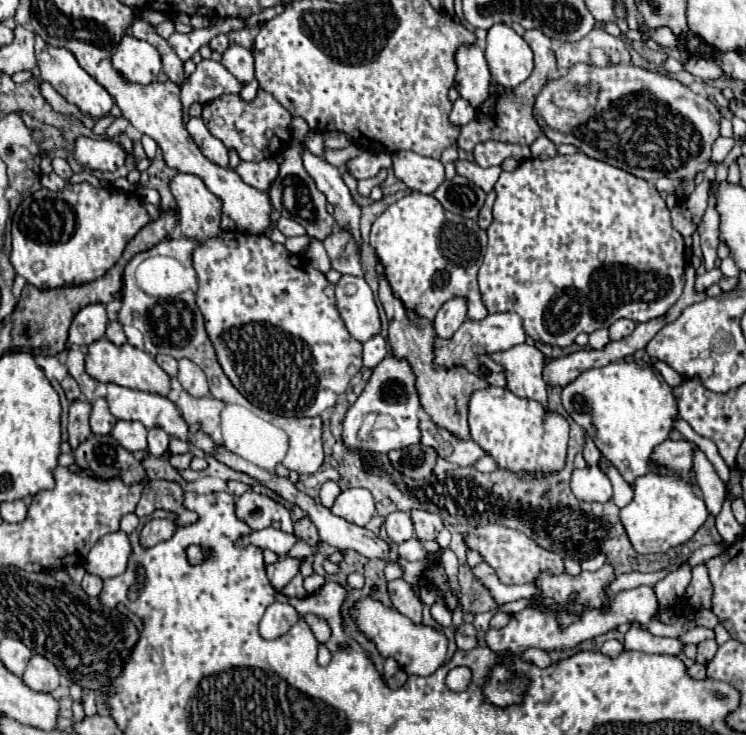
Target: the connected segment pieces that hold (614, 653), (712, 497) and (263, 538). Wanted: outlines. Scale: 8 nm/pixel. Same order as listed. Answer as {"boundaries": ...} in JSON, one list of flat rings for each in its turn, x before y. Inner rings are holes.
{"boundaries":[[[612,639,612,641,606,641,606,643,600,647,600,651,602,651,604,655,608,655,608,657,618,657,618,655,624,651,624,647,622,647,620,641]],[[698,449,694,453,694,473,698,479,698,487,702,491,704,503,712,515,718,515,722,509,722,503,726,499,726,483,716,473,714,465,706,459,706,455]],[[268,527,264,531,252,531,250,535,250,543,260,547,260,549,270,549,274,551,276,555,288,555,290,547,298,541,296,535,288,535,280,529,274,529,274,527]]]}

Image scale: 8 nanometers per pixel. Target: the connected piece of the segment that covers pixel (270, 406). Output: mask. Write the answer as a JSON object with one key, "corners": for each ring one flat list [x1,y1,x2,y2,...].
{"corners":[[226,231,224,235,218,235,214,239,206,239,202,243,196,245,194,253,194,269,198,275,198,291,196,291,196,305,200,309,200,313,204,315,204,323,206,323,206,333,214,345,218,363,222,367,222,371,226,373,226,377,232,381,232,385,256,407,282,415,282,417,316,417,322,415,326,409,334,407,338,401,338,395,342,395,352,379,350,375,350,367,362,369,362,343,352,339,336,311,336,301,334,301,334,285,324,277,324,273,320,273,318,269,314,269,306,257,300,255,292,255,284,249,284,245,272,243,268,239,268,235,248,235,242,231]]}

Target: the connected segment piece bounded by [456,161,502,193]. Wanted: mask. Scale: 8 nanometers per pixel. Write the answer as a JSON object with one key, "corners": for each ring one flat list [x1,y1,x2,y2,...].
{"corners":[[456,161,456,171,458,171,458,175,464,175,468,181,478,185,486,193,490,193,494,189,494,185,496,185,496,181,498,181,498,177,502,173,500,167,484,169,484,167,480,167,480,165,472,163,472,161]]}

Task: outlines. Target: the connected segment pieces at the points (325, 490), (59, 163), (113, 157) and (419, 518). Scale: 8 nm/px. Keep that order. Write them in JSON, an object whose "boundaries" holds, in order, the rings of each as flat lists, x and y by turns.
{"boundaries":[[[326,481,320,489,320,501,324,507,332,507,332,503,336,501,338,495,340,495,340,487,334,481]],[[52,159,52,169,54,169,64,181,68,181,68,179,72,177,72,169,70,169,70,165,66,163,66,159]],[[80,137,74,145,74,157,82,167,98,171,116,171,126,163,126,151,118,139]],[[412,509,410,511,410,519,414,521,416,537,420,537,420,539,436,539,436,535,444,527,442,519,438,515,432,515,432,513,420,511,420,509]]]}

